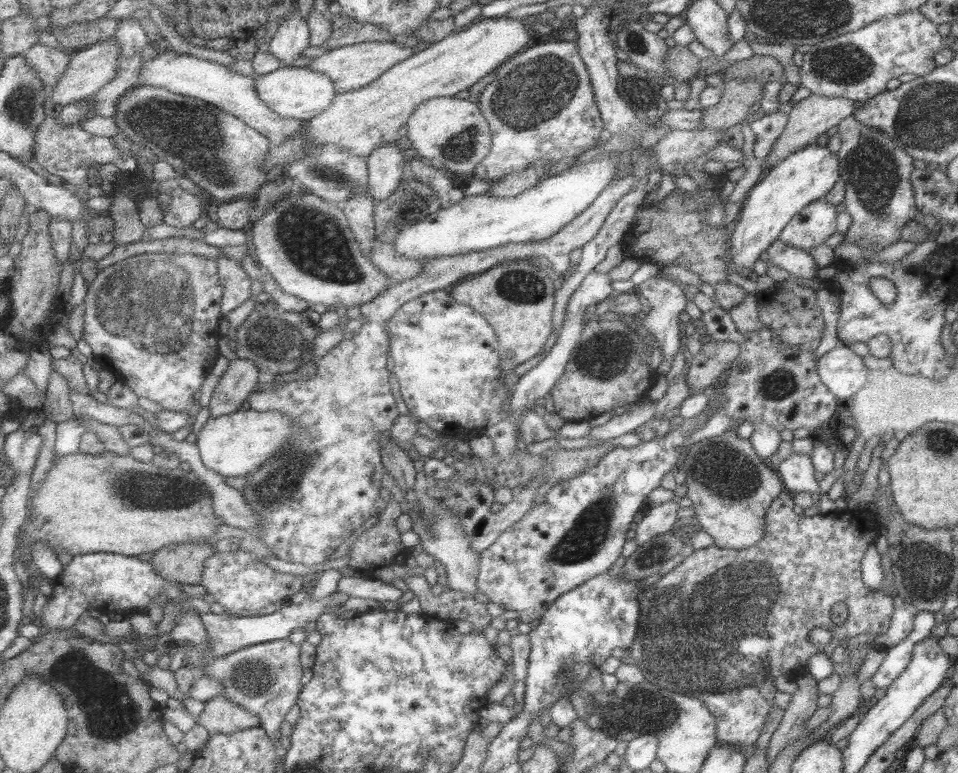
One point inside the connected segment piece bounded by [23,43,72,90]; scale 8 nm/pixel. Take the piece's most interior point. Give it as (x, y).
(50, 62)

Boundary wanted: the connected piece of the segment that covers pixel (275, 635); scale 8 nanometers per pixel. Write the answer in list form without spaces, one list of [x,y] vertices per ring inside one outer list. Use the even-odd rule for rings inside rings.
[[[337,590],[331,596],[325,596],[321,600],[313,600],[307,597],[299,604],[287,604],[278,611],[266,615],[245,615],[237,617],[231,614],[214,614],[213,612],[201,614],[201,619],[205,623],[209,632],[209,642],[211,642],[211,656],[227,656],[231,652],[237,652],[247,646],[255,646],[261,642],[271,642],[289,638],[295,629],[303,629],[309,622],[317,622],[322,614],[333,612],[335,608],[341,608],[341,604],[349,598],[349,594]]]

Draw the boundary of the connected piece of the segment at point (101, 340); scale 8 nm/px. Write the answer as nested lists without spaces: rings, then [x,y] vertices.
[[[175,252],[172,254],[141,254],[127,261],[118,262],[113,266],[105,268],[98,273],[97,278],[88,287],[88,294],[84,301],[86,308],[84,314],[84,330],[82,337],[85,343],[90,347],[93,354],[93,360],[97,367],[109,370],[115,374],[117,380],[125,381],[127,386],[130,386],[139,396],[148,398],[149,400],[158,403],[164,410],[172,410],[175,412],[187,412],[189,414],[190,426],[197,420],[197,416],[202,413],[201,404],[195,402],[195,392],[203,386],[205,378],[215,362],[220,357],[218,339],[222,336],[221,331],[221,316],[223,316],[221,301],[224,299],[224,286],[221,285],[220,266],[218,262],[205,256],[197,254],[180,254]]]

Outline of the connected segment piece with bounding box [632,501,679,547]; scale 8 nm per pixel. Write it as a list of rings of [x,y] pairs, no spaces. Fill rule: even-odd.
[[[672,501],[646,509],[634,529],[635,536],[632,539],[635,540],[636,546],[641,546],[651,540],[653,536],[669,531],[678,520],[677,509],[679,509],[678,504]]]

